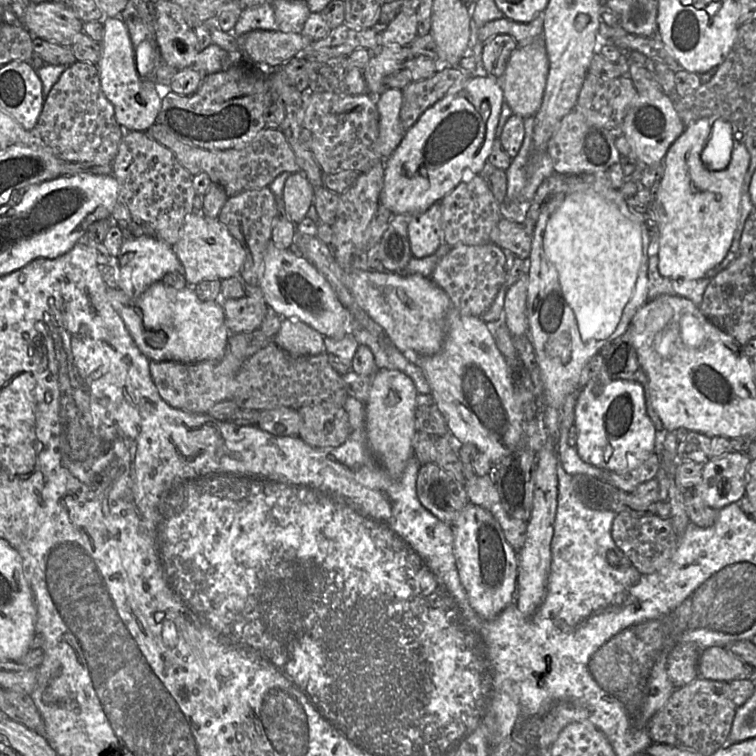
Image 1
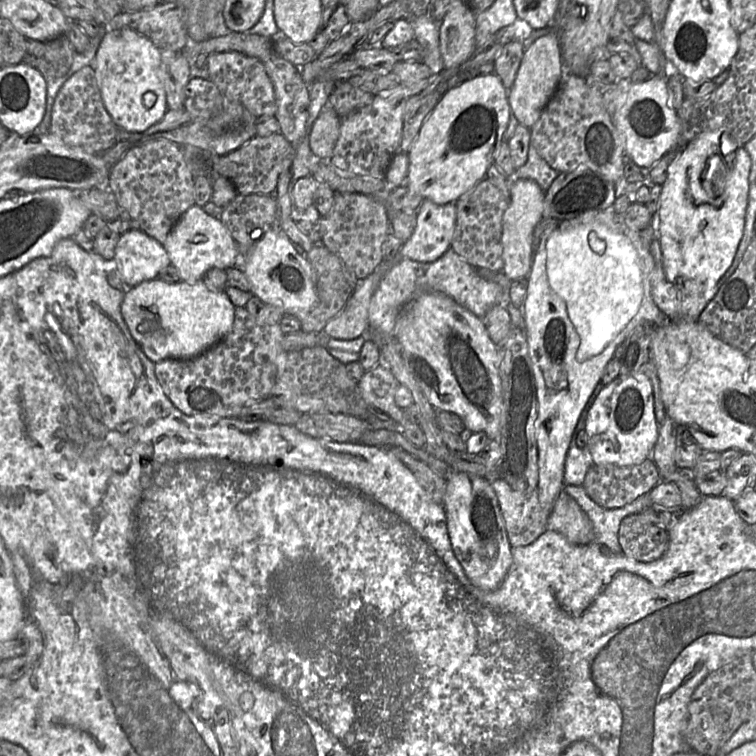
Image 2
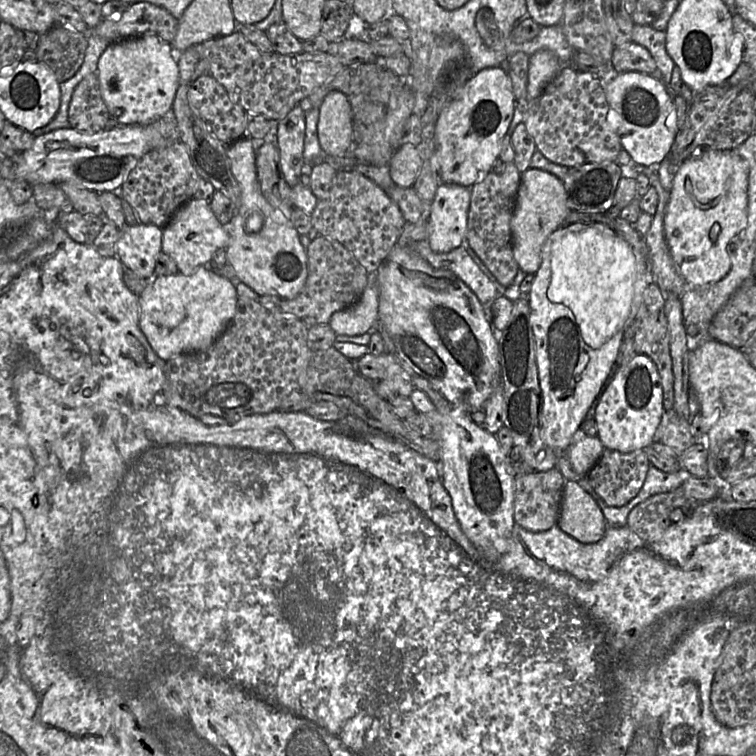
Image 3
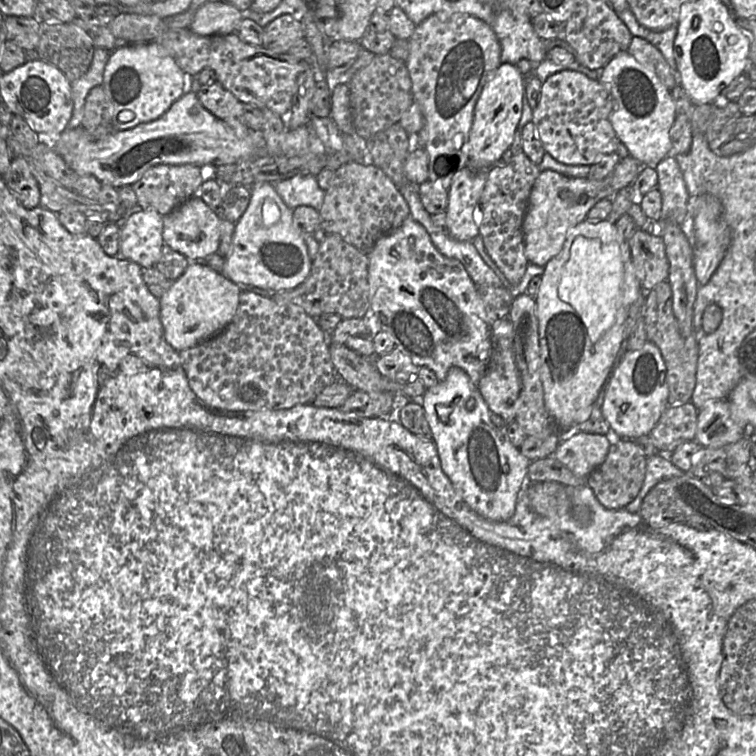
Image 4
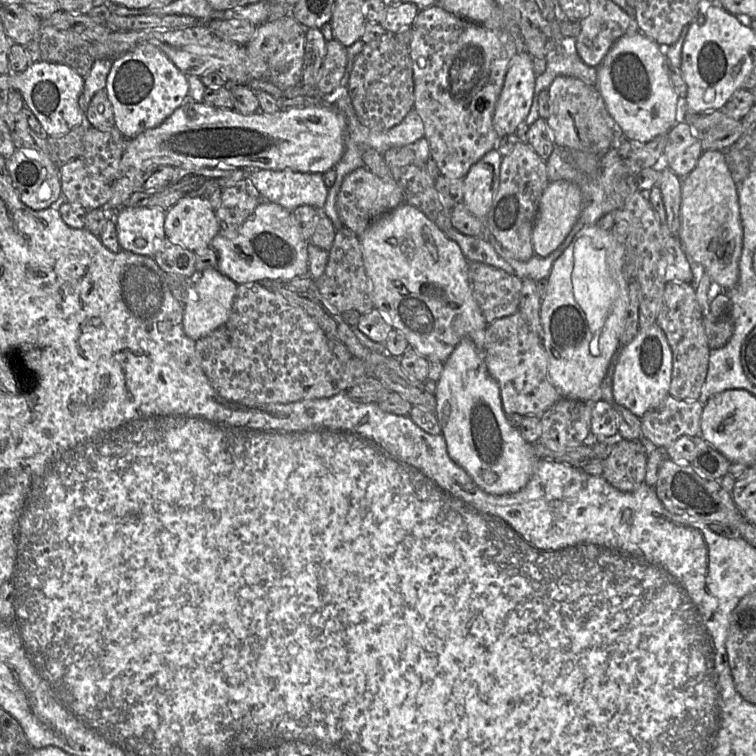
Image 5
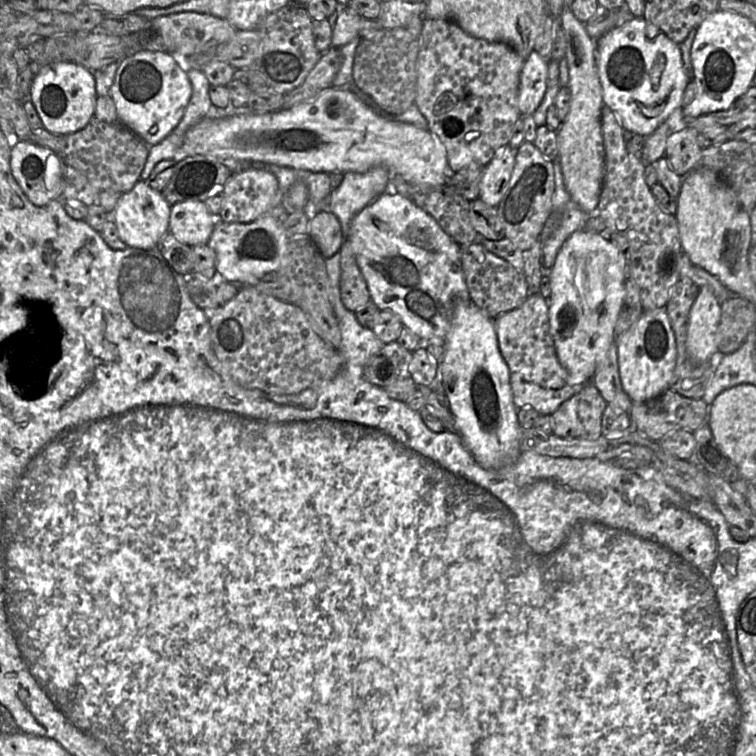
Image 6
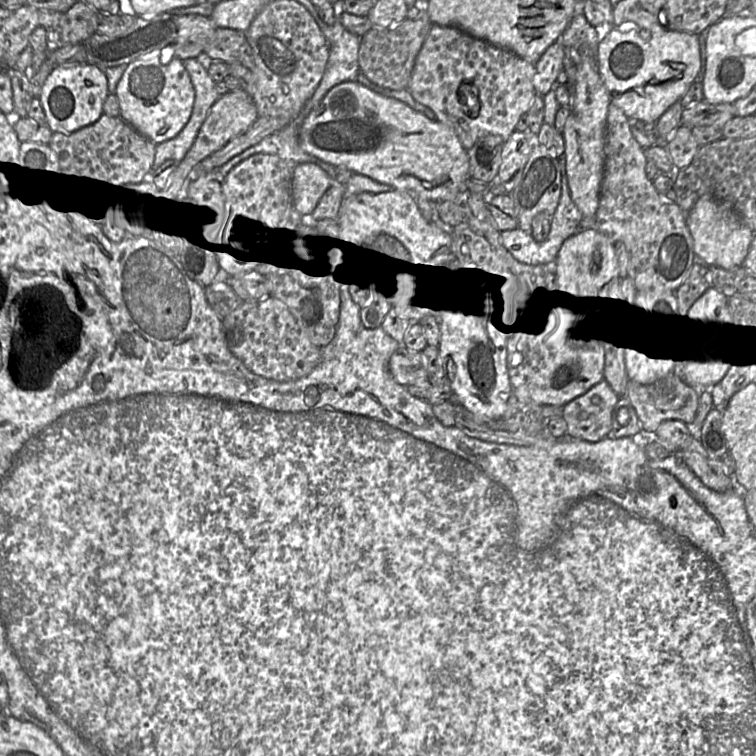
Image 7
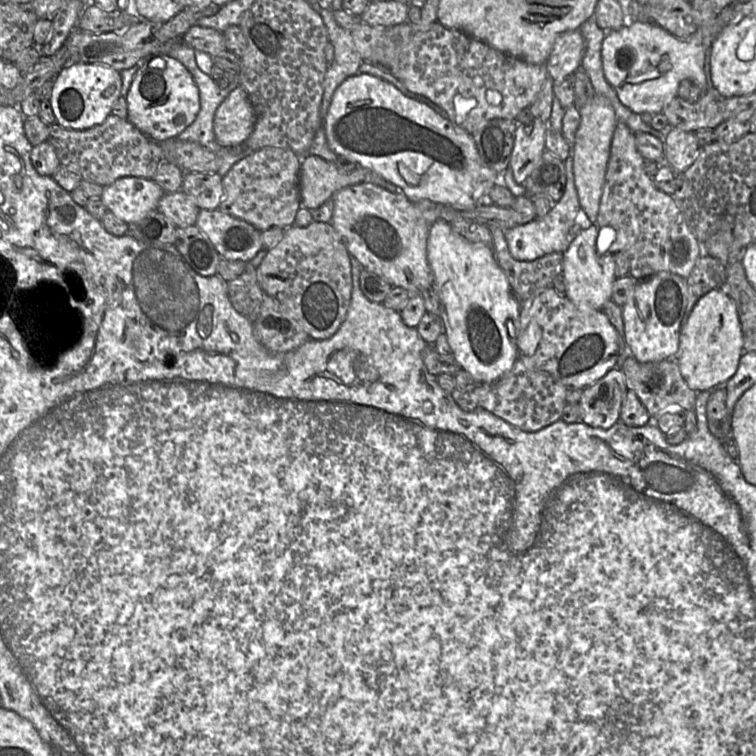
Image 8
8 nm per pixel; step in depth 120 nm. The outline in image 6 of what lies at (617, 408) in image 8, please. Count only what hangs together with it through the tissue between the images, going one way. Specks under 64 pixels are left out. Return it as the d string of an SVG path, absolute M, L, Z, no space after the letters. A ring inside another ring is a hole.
M593 382L586 383L551 415L552 434L561 438L599 438L607 405Z

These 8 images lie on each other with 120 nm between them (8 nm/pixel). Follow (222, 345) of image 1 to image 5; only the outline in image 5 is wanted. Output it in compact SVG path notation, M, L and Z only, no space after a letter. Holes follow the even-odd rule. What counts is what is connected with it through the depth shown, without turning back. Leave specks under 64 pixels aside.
M209 268L195 279L193 296L184 304L183 329L185 334L194 341L212 333L229 319L238 284L217 268Z

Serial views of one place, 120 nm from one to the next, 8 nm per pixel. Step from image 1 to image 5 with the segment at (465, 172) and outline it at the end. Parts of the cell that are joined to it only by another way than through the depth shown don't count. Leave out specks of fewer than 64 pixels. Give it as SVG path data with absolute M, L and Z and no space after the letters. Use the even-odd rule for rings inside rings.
M520 50L510 61L504 84L493 114L493 127L500 138L516 133L518 126L525 123L533 103L536 74L533 58L527 51Z

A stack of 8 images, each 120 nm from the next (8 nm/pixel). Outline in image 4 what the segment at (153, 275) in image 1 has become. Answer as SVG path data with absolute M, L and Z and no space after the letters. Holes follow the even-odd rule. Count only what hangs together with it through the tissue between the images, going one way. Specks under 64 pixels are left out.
M136 208L119 227L119 255L144 269L155 266L164 246L164 217L154 209Z

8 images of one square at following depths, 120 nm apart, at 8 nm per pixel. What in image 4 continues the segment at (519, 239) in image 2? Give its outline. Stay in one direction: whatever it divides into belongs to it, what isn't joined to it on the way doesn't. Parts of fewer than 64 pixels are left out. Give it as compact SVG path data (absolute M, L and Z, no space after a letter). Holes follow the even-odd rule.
M629 155L620 160L615 169L602 180L567 177L552 170L541 171L532 187L522 225L524 252L529 263L545 267L562 250L568 232L586 220L595 204L631 186L645 167L643 162Z

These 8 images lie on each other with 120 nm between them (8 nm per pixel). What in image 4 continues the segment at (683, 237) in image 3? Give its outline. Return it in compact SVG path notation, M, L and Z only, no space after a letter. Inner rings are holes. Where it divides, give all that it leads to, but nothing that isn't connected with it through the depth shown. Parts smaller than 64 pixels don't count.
M689 196L681 229L693 251L693 266L699 286L706 285L724 259L732 242L726 208L718 196Z

